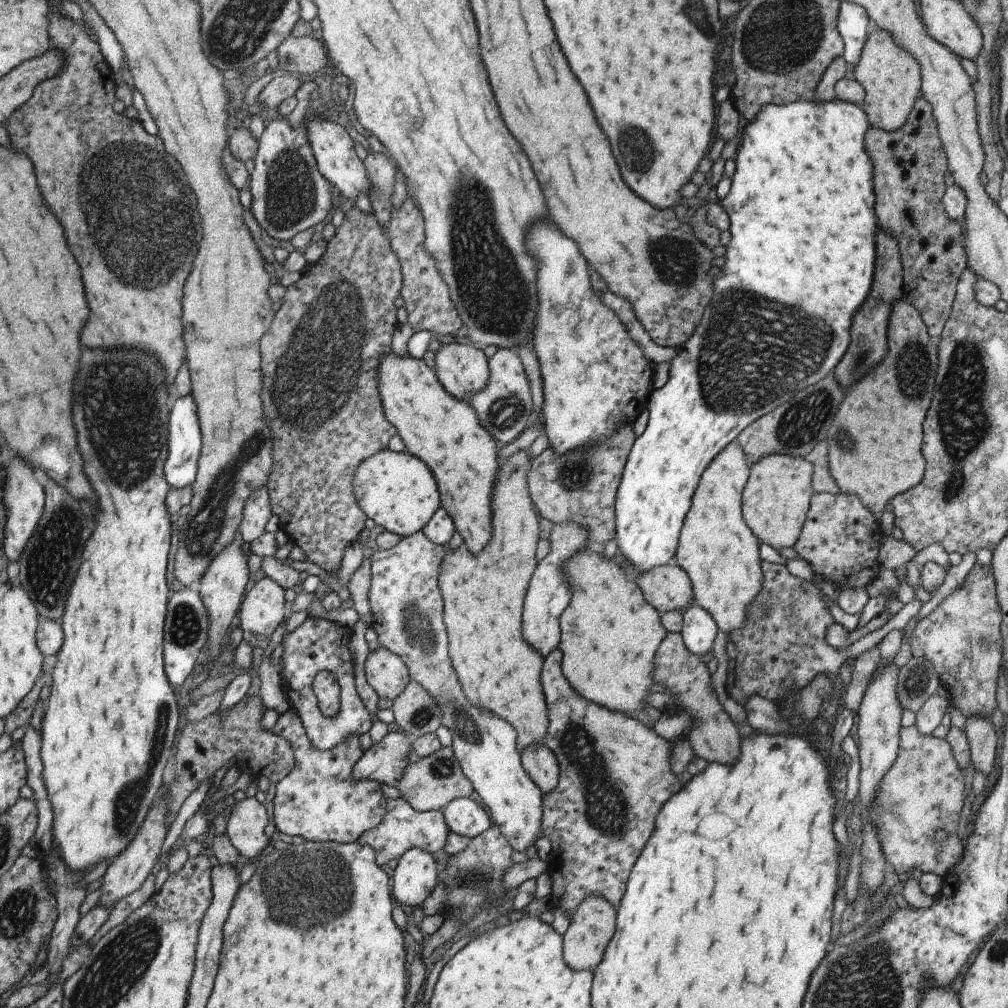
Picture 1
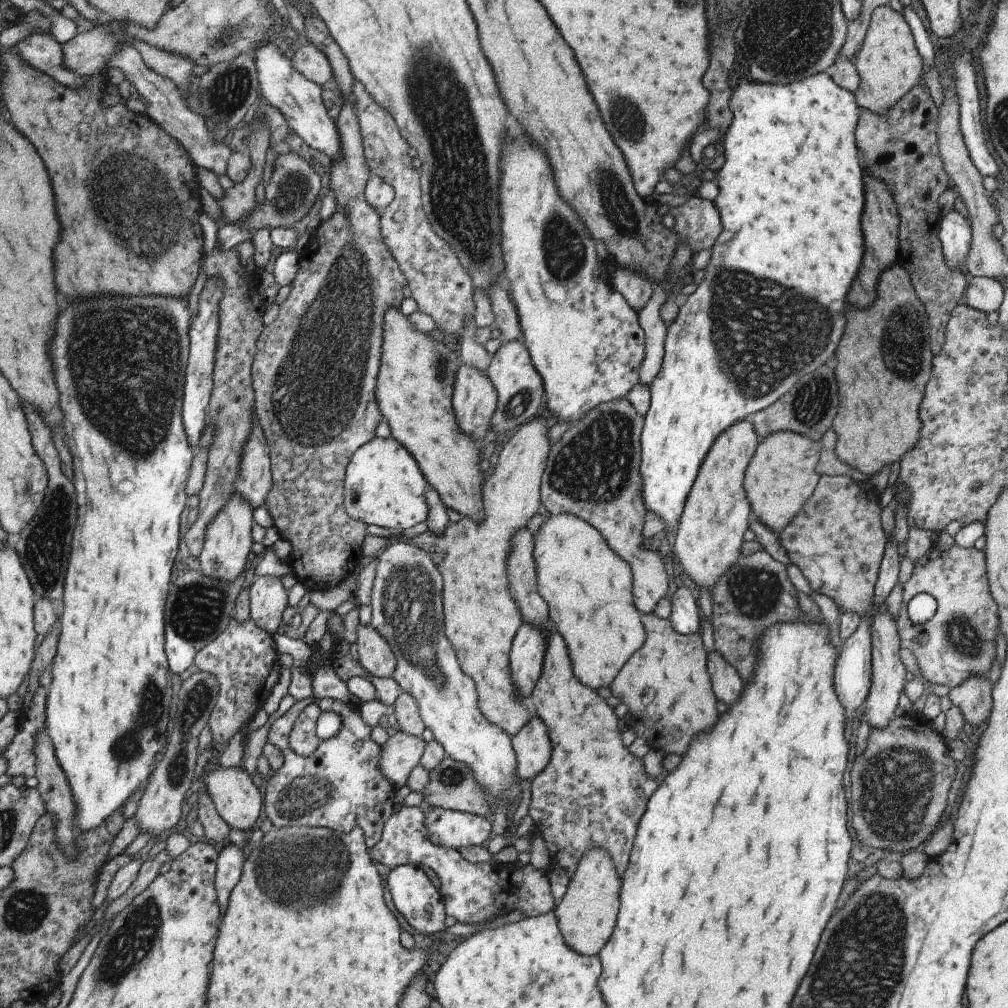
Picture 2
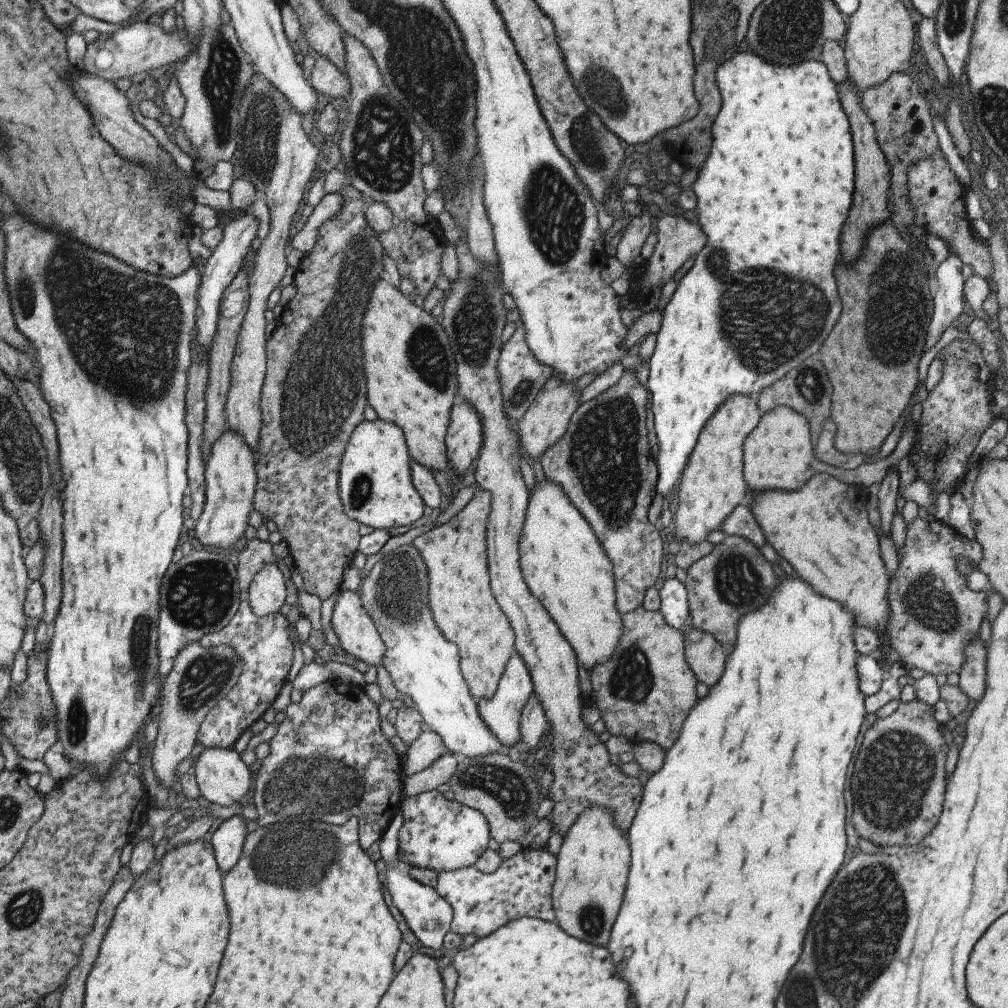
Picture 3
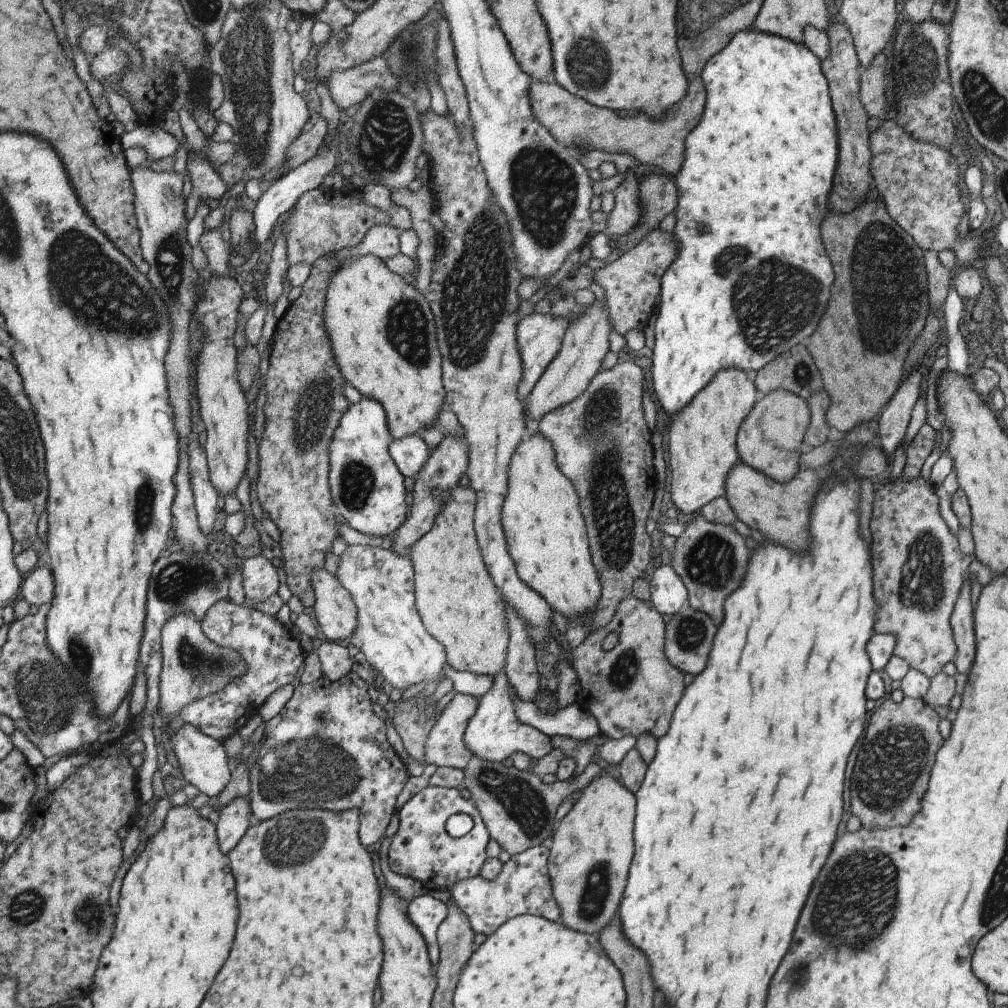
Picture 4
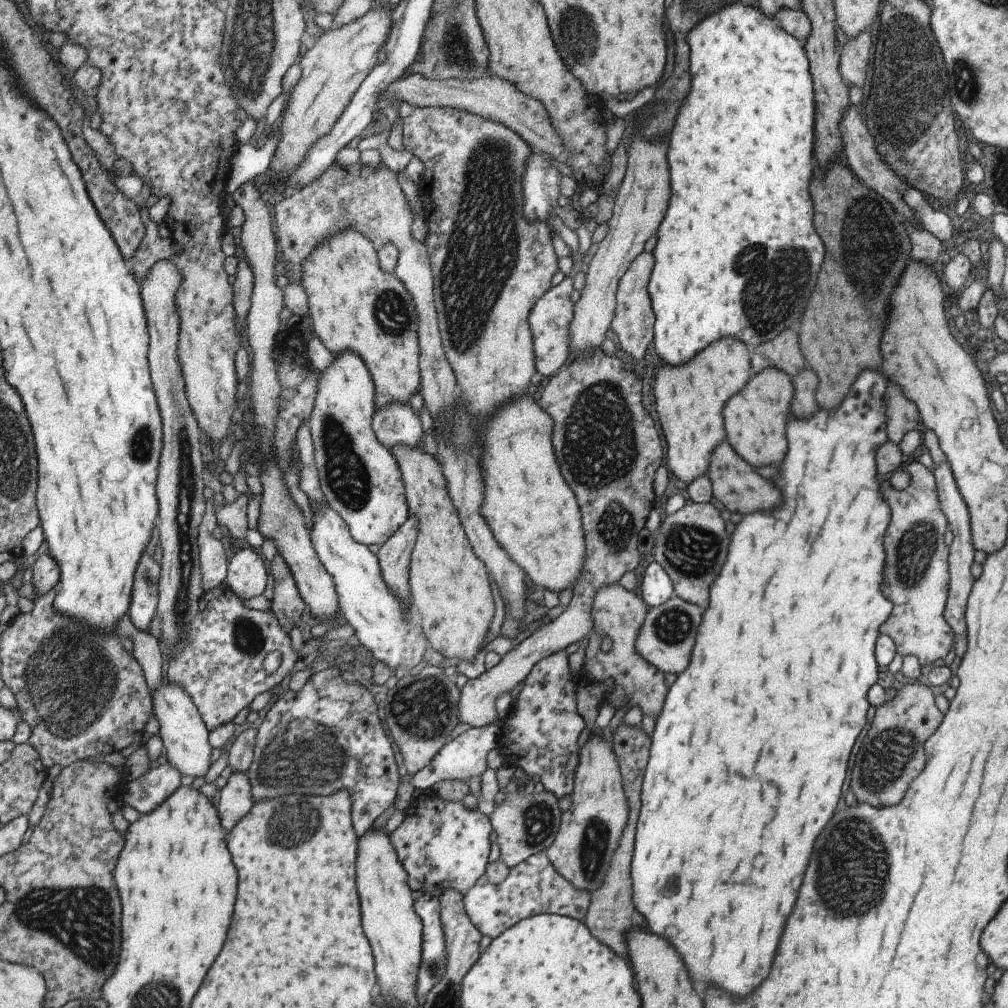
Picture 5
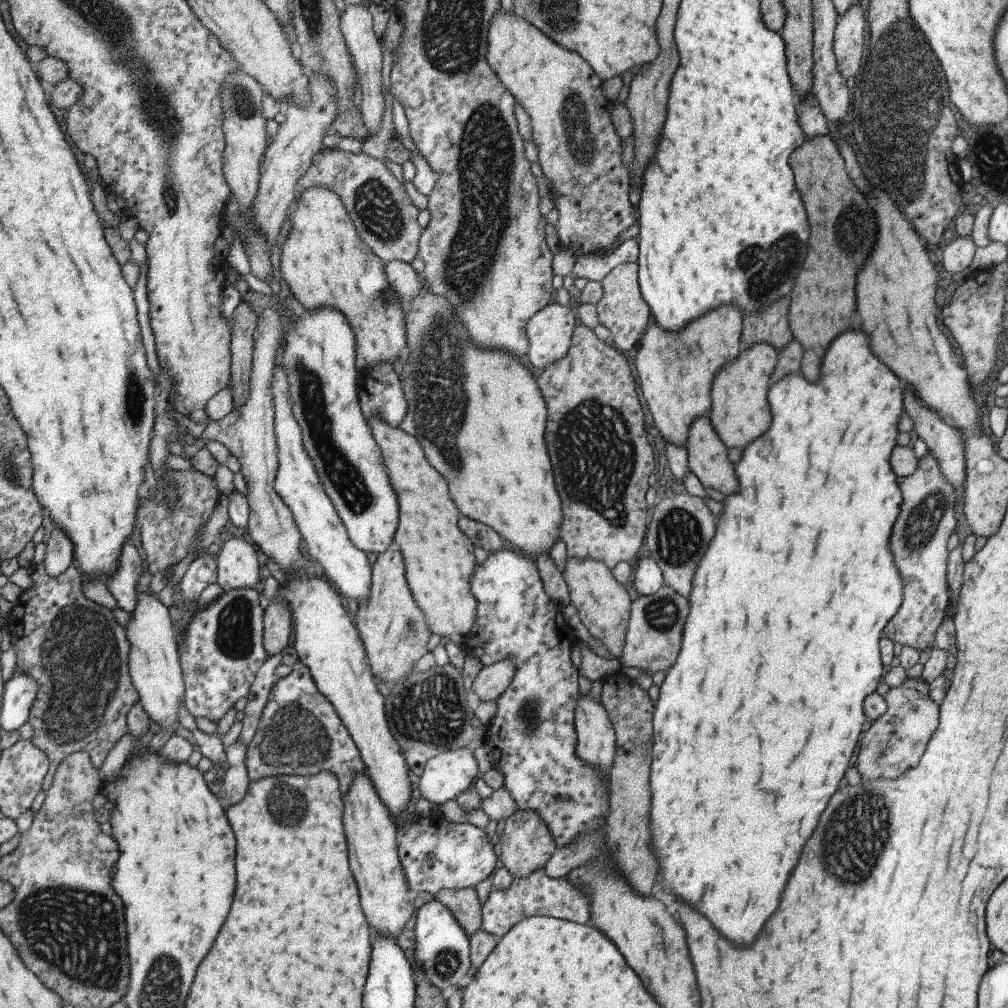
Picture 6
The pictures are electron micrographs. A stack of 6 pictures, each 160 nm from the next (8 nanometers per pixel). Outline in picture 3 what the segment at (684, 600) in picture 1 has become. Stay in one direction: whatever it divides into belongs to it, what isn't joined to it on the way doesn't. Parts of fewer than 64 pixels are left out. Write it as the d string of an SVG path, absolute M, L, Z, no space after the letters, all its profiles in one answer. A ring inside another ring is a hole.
M623 368L621 376L614 385L608 386L602 393L582 402L573 411L565 432L544 450L541 458L545 479L553 481L563 489L564 495L589 523L593 534L598 538L599 544L610 560L615 578L614 605L619 613L642 606L645 590L651 587L659 576L663 556L657 526L647 521L647 508L656 494L658 477L656 462L647 445L649 440L647 426L645 426L645 404L648 398L649 394L637 381L635 372Z

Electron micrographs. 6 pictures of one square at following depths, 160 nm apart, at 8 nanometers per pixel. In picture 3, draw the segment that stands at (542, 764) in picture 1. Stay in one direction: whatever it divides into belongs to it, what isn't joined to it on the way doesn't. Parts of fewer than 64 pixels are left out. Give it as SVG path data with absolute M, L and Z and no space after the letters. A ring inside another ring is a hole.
M531 691L527 702L524 702L519 717L520 740L525 746L525 750L535 748L541 736L549 727L545 718L543 707L539 704L534 691Z

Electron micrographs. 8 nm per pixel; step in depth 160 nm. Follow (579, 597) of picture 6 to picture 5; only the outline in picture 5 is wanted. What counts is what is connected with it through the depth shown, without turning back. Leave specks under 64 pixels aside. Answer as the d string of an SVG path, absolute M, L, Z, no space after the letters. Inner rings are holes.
M611 583L601 589L597 589L592 596L592 605L590 606L590 615L592 618L592 625L588 632L588 643L584 650L584 664L583 664L583 679L610 682L612 691L605 696L605 701L609 703L615 710L619 707L620 698L627 696L629 698L629 707L636 704L639 706L642 716L644 714L651 715L654 720L661 710L663 698L665 698L665 684L663 683L663 673L648 665L635 651L634 651L634 636L638 633L639 626L643 622L648 606L642 601L642 598L634 591L625 590L618 583ZM607 636L611 640L611 649L608 652L603 652L599 649L601 638Z

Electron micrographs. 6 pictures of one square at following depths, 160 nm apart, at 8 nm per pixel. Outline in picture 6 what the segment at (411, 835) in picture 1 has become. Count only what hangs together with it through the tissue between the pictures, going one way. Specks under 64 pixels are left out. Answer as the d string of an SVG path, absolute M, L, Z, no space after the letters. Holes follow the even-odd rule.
M542 867L539 870L535 868L535 872L531 872L529 876L513 877L506 890L491 889L486 900L480 904L480 928L498 940L511 929L511 926L533 916L559 918L583 925L591 918L589 900L591 898L587 896L587 890L577 888L566 877L549 878Z

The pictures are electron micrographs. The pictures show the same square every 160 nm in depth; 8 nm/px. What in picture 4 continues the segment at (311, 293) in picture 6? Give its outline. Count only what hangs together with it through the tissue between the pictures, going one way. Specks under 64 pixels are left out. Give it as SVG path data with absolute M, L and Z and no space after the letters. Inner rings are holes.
M359 255L355 260L347 259L334 270L326 282L322 321L332 358L341 376L360 396L379 401L392 438L417 435L420 428L435 424L434 420L444 402L441 355L437 348L432 310L413 284L406 284L401 275L391 272L385 262L377 257Z

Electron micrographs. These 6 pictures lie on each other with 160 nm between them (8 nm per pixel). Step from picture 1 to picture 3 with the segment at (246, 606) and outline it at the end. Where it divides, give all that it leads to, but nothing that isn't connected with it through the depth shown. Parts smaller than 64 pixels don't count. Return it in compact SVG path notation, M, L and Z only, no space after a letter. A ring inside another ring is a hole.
M273 563L265 564L248 584L248 605L255 616L277 613L285 600L285 580Z

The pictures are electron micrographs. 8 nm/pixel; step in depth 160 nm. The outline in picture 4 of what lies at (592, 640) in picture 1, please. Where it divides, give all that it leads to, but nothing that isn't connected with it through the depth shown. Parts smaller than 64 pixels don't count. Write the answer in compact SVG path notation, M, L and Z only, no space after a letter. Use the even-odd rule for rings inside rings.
M541 434L519 440L510 458L501 528L515 572L566 618L565 638L571 650L589 634L588 614L596 609L601 587L590 555L585 523L571 481L557 468L551 443Z

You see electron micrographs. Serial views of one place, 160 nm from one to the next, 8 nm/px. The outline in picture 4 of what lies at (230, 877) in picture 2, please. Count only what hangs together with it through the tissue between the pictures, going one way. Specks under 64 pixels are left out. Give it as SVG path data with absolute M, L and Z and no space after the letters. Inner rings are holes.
M233 797L218 812L218 841L222 852L227 853L238 843L253 820L250 801L245 797Z

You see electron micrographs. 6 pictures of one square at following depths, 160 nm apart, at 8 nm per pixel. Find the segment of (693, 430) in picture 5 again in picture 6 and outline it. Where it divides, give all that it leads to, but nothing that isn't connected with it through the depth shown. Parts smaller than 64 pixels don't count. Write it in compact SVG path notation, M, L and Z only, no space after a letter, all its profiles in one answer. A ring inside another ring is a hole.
M719 306L717 310L711 310L711 314L707 316L703 314L703 318L697 318L695 322L691 322L691 326L685 326L683 330L679 330L679 334L667 334L665 330L659 330L659 326L653 322L645 328L635 354L635 370L641 396L649 407L647 410L663 442L685 448L689 426L697 418L707 416L711 406L711 382L715 374L719 374L721 366L727 366L727 362L731 364L739 356L742 318L737 306Z

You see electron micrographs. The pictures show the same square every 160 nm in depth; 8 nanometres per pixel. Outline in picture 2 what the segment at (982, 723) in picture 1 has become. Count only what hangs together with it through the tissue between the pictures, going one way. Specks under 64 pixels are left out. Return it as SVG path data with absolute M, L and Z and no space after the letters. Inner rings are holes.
M972 674L968 679L951 687L947 695L951 704L961 711L965 726L977 726L987 718L991 706L991 684L987 677Z

